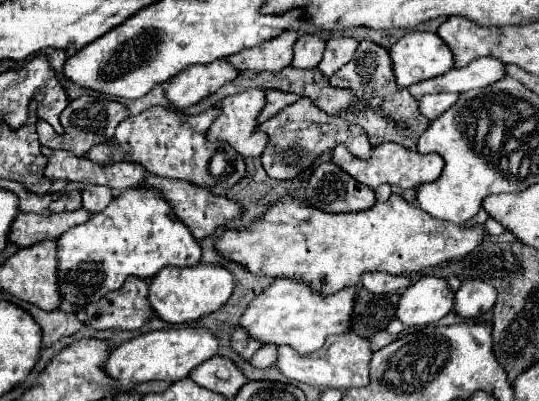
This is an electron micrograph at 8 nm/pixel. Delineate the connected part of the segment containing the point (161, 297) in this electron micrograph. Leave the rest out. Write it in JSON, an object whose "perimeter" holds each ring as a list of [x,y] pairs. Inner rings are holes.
{"perimeter":[[[194,265],[194,267],[168,267],[166,271],[160,271],[152,281],[150,281],[150,291],[148,291],[148,301],[152,311],[166,323],[192,323],[218,307],[226,303],[230,297],[230,291],[234,289],[234,279],[230,271],[222,267],[210,267],[210,265]]]}

